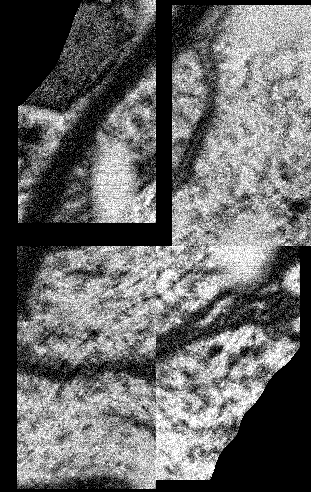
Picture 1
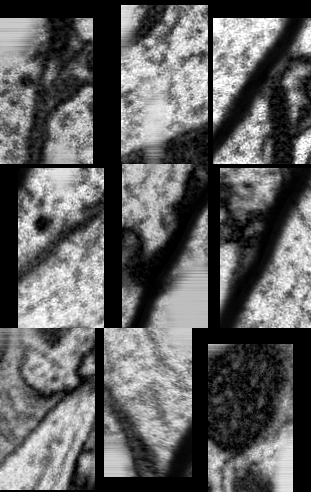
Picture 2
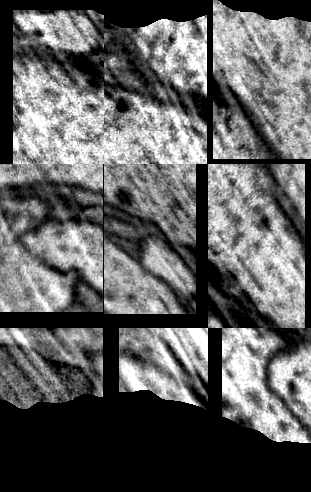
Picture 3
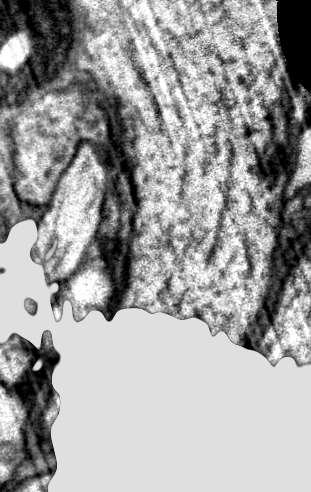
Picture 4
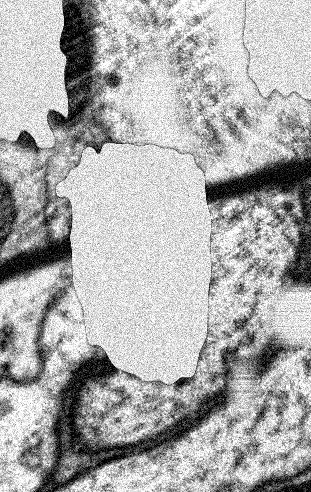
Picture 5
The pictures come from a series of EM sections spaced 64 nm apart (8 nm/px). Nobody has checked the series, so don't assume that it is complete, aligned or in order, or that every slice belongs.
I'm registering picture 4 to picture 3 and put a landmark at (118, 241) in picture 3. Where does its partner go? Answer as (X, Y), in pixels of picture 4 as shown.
(88, 257)

